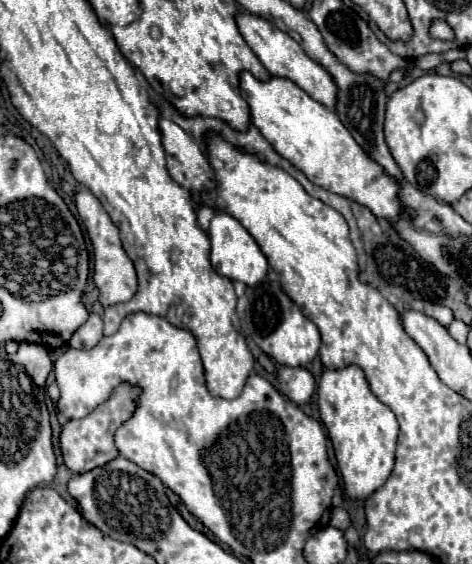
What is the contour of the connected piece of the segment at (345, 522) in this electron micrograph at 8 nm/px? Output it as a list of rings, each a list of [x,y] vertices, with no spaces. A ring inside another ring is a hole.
[[[334,508],[332,510],[332,518],[330,518],[330,524],[338,530],[346,530],[350,526],[350,518],[348,518],[348,512],[344,508]]]

